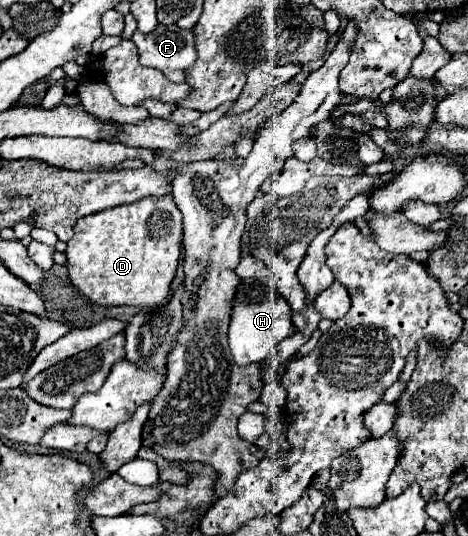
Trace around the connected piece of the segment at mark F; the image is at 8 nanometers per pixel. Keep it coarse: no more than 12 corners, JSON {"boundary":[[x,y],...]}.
{"boundary":[[156,25],[130,37],[138,61],[184,71],[196,59],[194,35]]}

